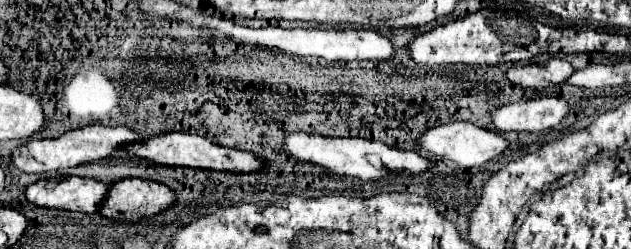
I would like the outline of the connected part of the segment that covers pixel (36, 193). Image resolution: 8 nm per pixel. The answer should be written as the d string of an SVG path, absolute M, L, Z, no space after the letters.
M80 176L40 178L38 182L26 186L24 196L36 206L92 214L106 196L106 184Z

